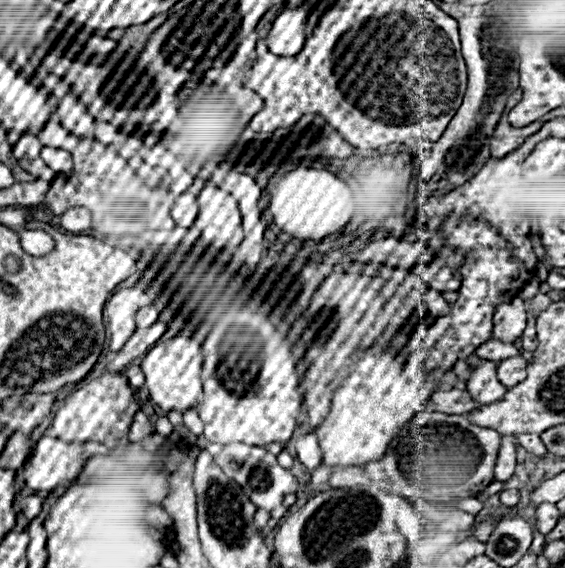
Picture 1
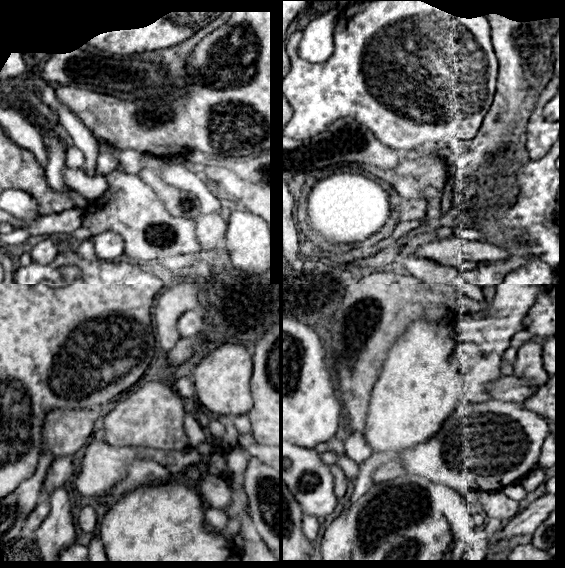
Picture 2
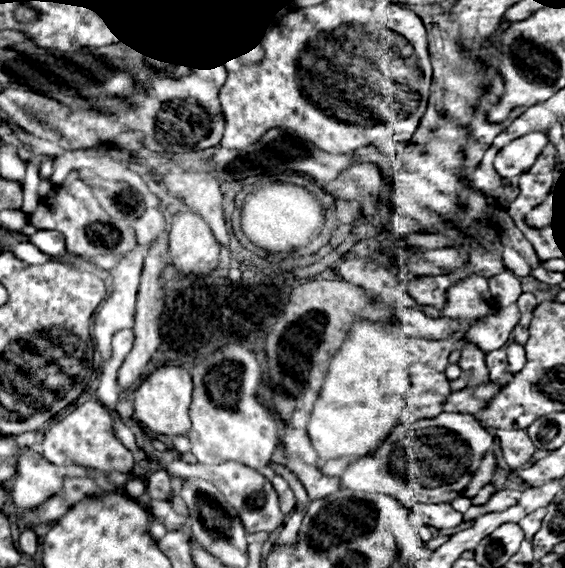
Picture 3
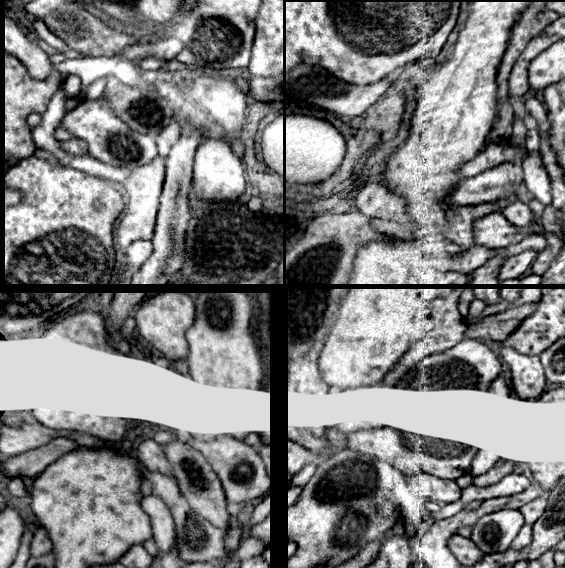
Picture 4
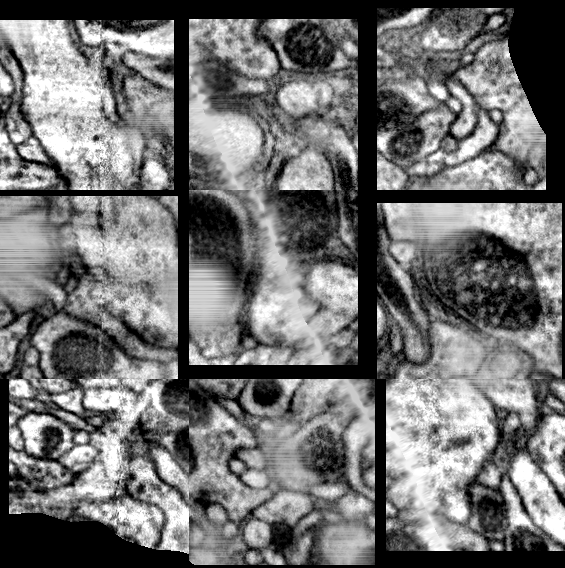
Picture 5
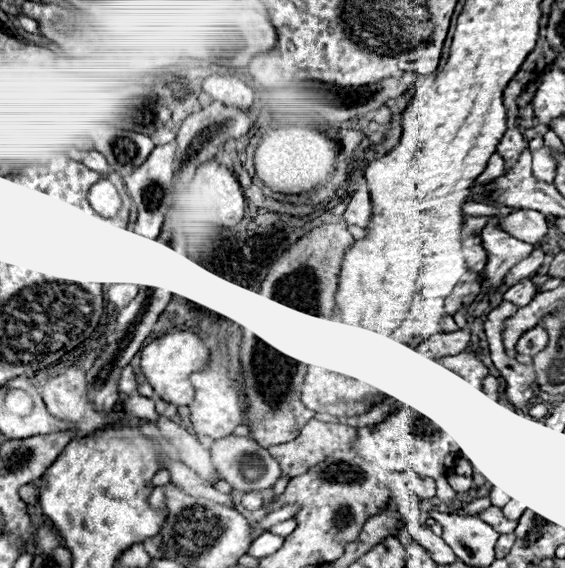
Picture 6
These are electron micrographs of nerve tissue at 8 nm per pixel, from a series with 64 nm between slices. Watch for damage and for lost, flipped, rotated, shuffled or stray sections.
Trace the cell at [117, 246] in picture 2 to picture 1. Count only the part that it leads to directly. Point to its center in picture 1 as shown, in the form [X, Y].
[76, 221]

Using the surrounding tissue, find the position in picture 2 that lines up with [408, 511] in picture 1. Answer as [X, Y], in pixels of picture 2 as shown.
[457, 502]

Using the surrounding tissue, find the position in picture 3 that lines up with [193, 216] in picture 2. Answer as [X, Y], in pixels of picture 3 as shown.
[137, 214]

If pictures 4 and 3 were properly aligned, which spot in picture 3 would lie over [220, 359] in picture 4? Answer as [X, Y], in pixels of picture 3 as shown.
[223, 433]

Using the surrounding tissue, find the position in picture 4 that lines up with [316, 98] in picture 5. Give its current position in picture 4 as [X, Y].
[211, 93]

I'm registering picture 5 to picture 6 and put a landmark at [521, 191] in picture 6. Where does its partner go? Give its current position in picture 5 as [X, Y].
[6, 178]

